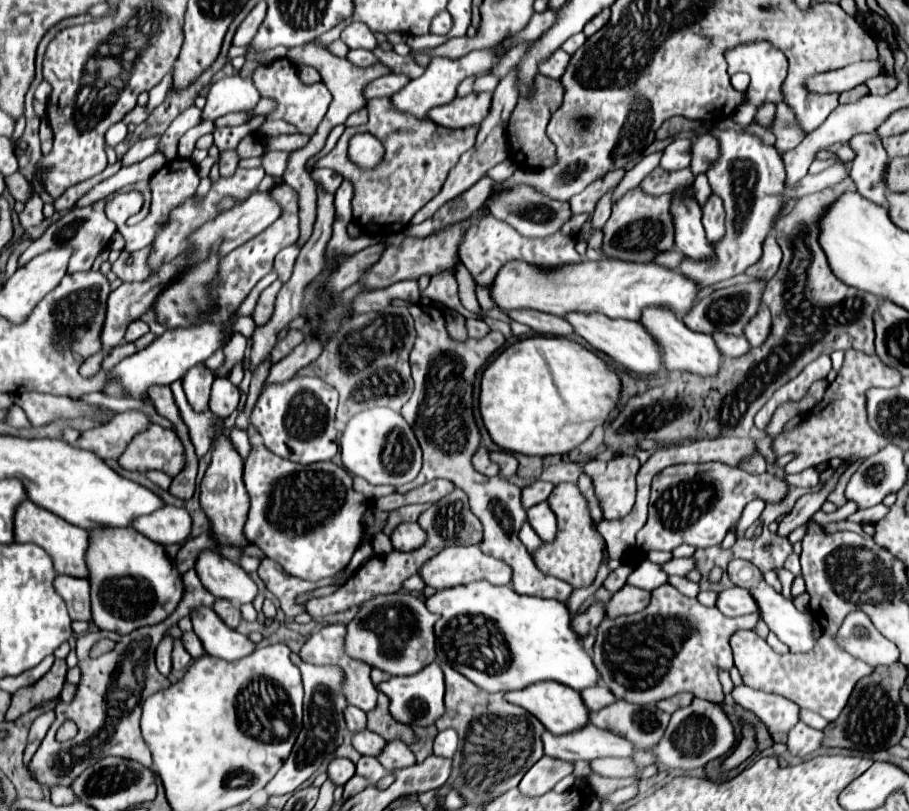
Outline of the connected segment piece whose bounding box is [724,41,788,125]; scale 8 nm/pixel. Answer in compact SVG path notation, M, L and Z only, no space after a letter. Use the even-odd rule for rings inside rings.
M752 41L752 43L744 43L744 45L736 45L732 49L726 51L726 63L728 63L728 73L734 75L738 71L744 71L750 75L750 90L746 91L747 101L742 103L736 113L734 113L734 121L738 125L750 125L754 121L756 111L764 105L764 103L780 103L782 101L782 83L786 79L786 71L788 71L788 59L786 55L772 45L770 41Z

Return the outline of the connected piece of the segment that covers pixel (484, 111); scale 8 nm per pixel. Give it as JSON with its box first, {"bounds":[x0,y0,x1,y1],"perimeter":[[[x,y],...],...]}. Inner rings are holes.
{"bounds":[430,93,492,129],"perimeter":[[[470,93],[462,99],[454,99],[442,109],[430,111],[430,119],[438,125],[450,127],[450,129],[460,129],[468,125],[480,125],[486,115],[490,113],[492,107],[492,93]]]}

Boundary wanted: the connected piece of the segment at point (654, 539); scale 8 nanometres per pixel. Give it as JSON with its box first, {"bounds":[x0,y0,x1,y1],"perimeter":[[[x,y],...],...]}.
{"bounds":[636,461,786,551],"perimeter":[[[718,461],[670,465],[652,481],[648,521],[638,531],[636,545],[642,551],[672,551],[682,543],[694,547],[720,545],[726,531],[754,497],[780,501],[784,495],[786,485],[774,475],[750,475]]]}

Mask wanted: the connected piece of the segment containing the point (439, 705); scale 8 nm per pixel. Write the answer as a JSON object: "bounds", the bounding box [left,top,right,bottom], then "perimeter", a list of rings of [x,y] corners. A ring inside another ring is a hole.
{"bounds":[378,663,444,727],"perimeter":[[[430,663],[410,677],[392,677],[386,683],[380,683],[378,689],[390,697],[390,713],[400,719],[400,723],[428,727],[444,713],[444,673],[438,663]]]}

